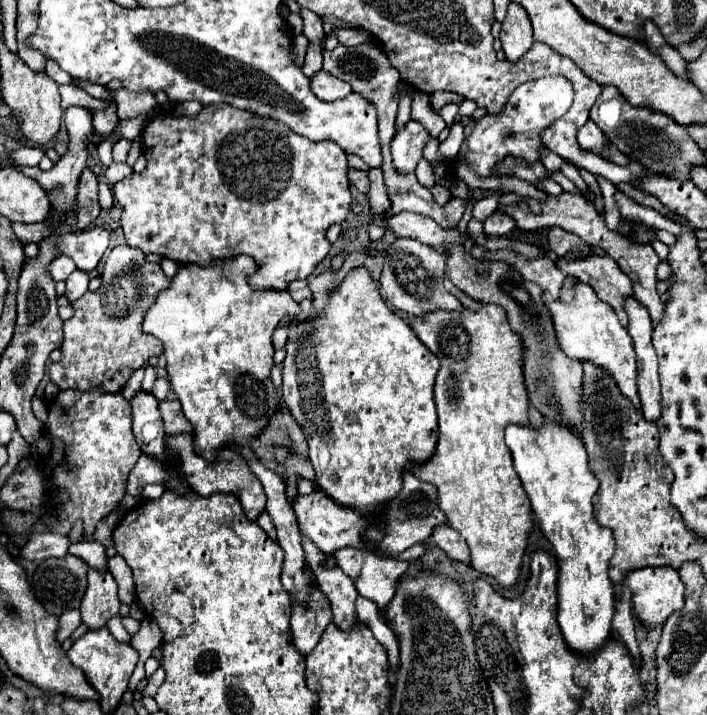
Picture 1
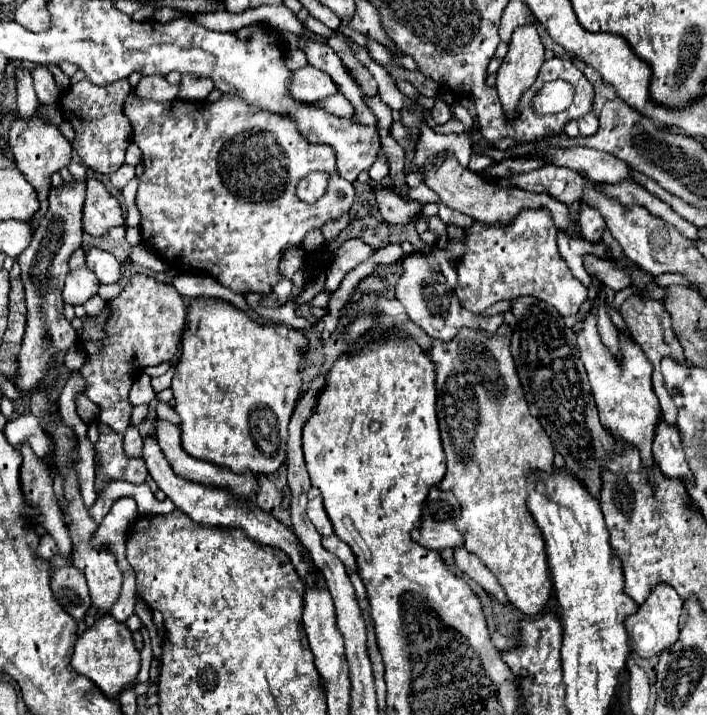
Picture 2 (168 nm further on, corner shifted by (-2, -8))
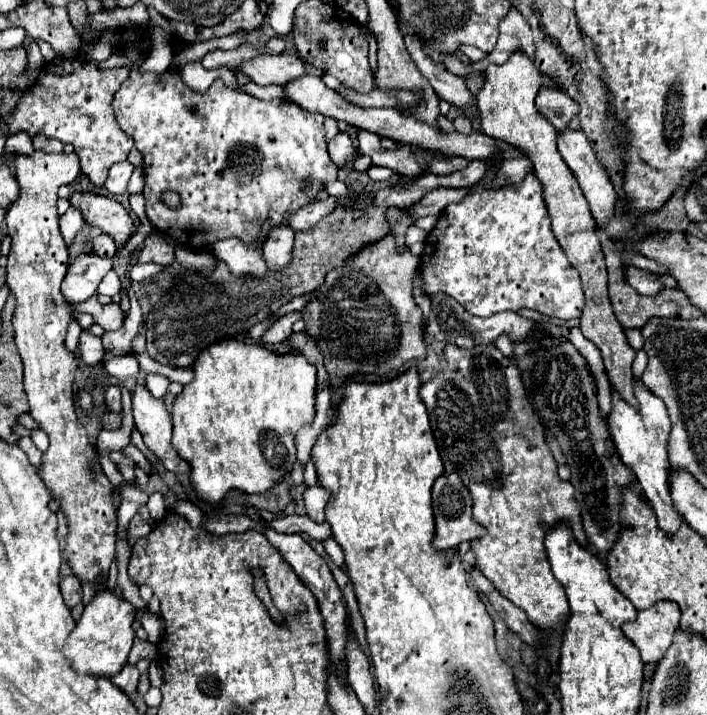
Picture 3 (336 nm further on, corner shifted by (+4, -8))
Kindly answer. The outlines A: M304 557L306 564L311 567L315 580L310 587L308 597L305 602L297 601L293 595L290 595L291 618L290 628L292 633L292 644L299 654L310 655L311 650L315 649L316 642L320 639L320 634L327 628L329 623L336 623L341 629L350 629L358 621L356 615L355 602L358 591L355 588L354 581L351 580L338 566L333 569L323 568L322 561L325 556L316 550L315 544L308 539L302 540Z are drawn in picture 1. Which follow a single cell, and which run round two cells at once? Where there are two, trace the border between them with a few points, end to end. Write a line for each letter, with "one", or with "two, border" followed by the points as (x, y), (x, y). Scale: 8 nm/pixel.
A: two, border (315, 584), (322, 590), (328, 600), (332, 612), (332, 621)

